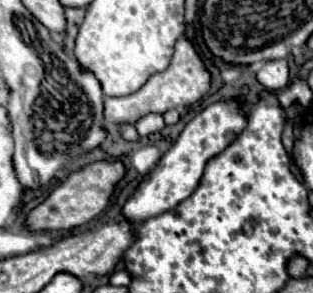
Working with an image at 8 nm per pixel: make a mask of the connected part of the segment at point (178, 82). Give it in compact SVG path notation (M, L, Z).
M180 38L176 42L176 52L174 52L172 64L164 72L150 76L148 82L138 92L124 96L124 98L106 98L104 100L104 116L112 118L116 122L134 124L140 116L146 116L150 112L164 114L166 110L176 108L180 104L190 106L190 104L198 102L210 90L210 80L212 80L212 74L206 70L206 64L204 64L202 56L196 52L194 44L188 38Z

